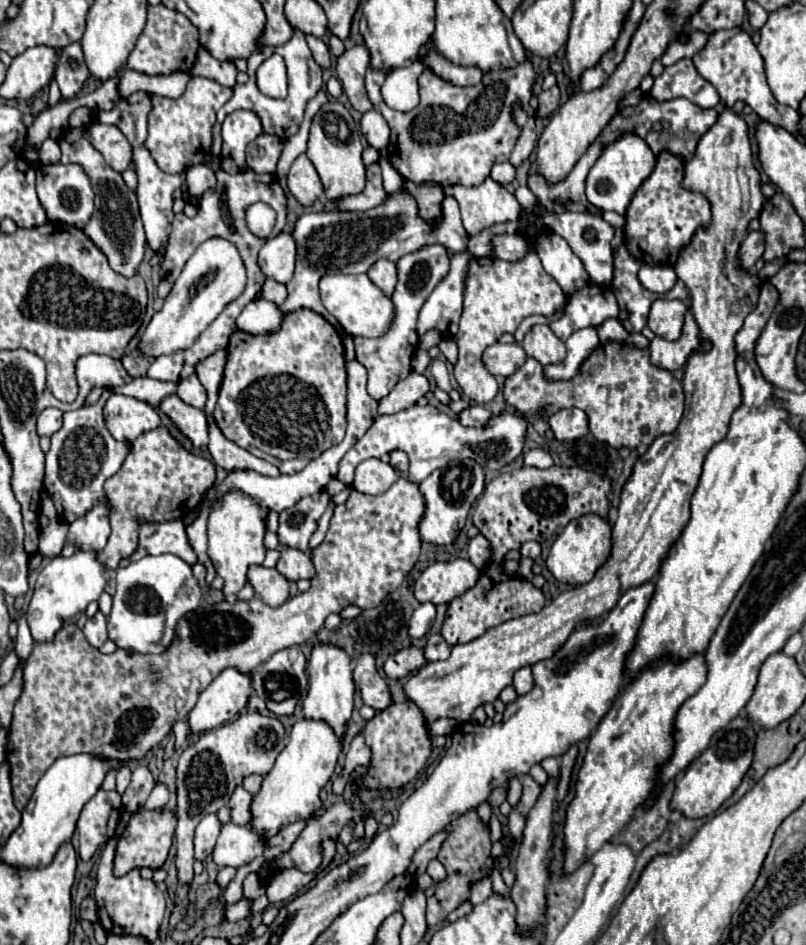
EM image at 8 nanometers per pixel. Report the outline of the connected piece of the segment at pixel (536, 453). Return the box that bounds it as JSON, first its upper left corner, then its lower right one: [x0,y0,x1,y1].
[524,449,554,469]

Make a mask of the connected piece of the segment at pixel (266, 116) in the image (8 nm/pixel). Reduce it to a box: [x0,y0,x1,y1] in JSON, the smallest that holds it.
[224,31,322,141]

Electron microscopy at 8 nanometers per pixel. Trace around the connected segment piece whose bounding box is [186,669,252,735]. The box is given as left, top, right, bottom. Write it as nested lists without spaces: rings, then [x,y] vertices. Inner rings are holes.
[[[236,669],[222,671],[200,695],[188,713],[188,727],[192,735],[216,729],[232,719],[246,707],[252,693],[252,681]]]

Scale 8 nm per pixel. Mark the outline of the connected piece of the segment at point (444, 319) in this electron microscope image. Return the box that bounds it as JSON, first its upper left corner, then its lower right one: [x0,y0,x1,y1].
[418,253,470,339]

